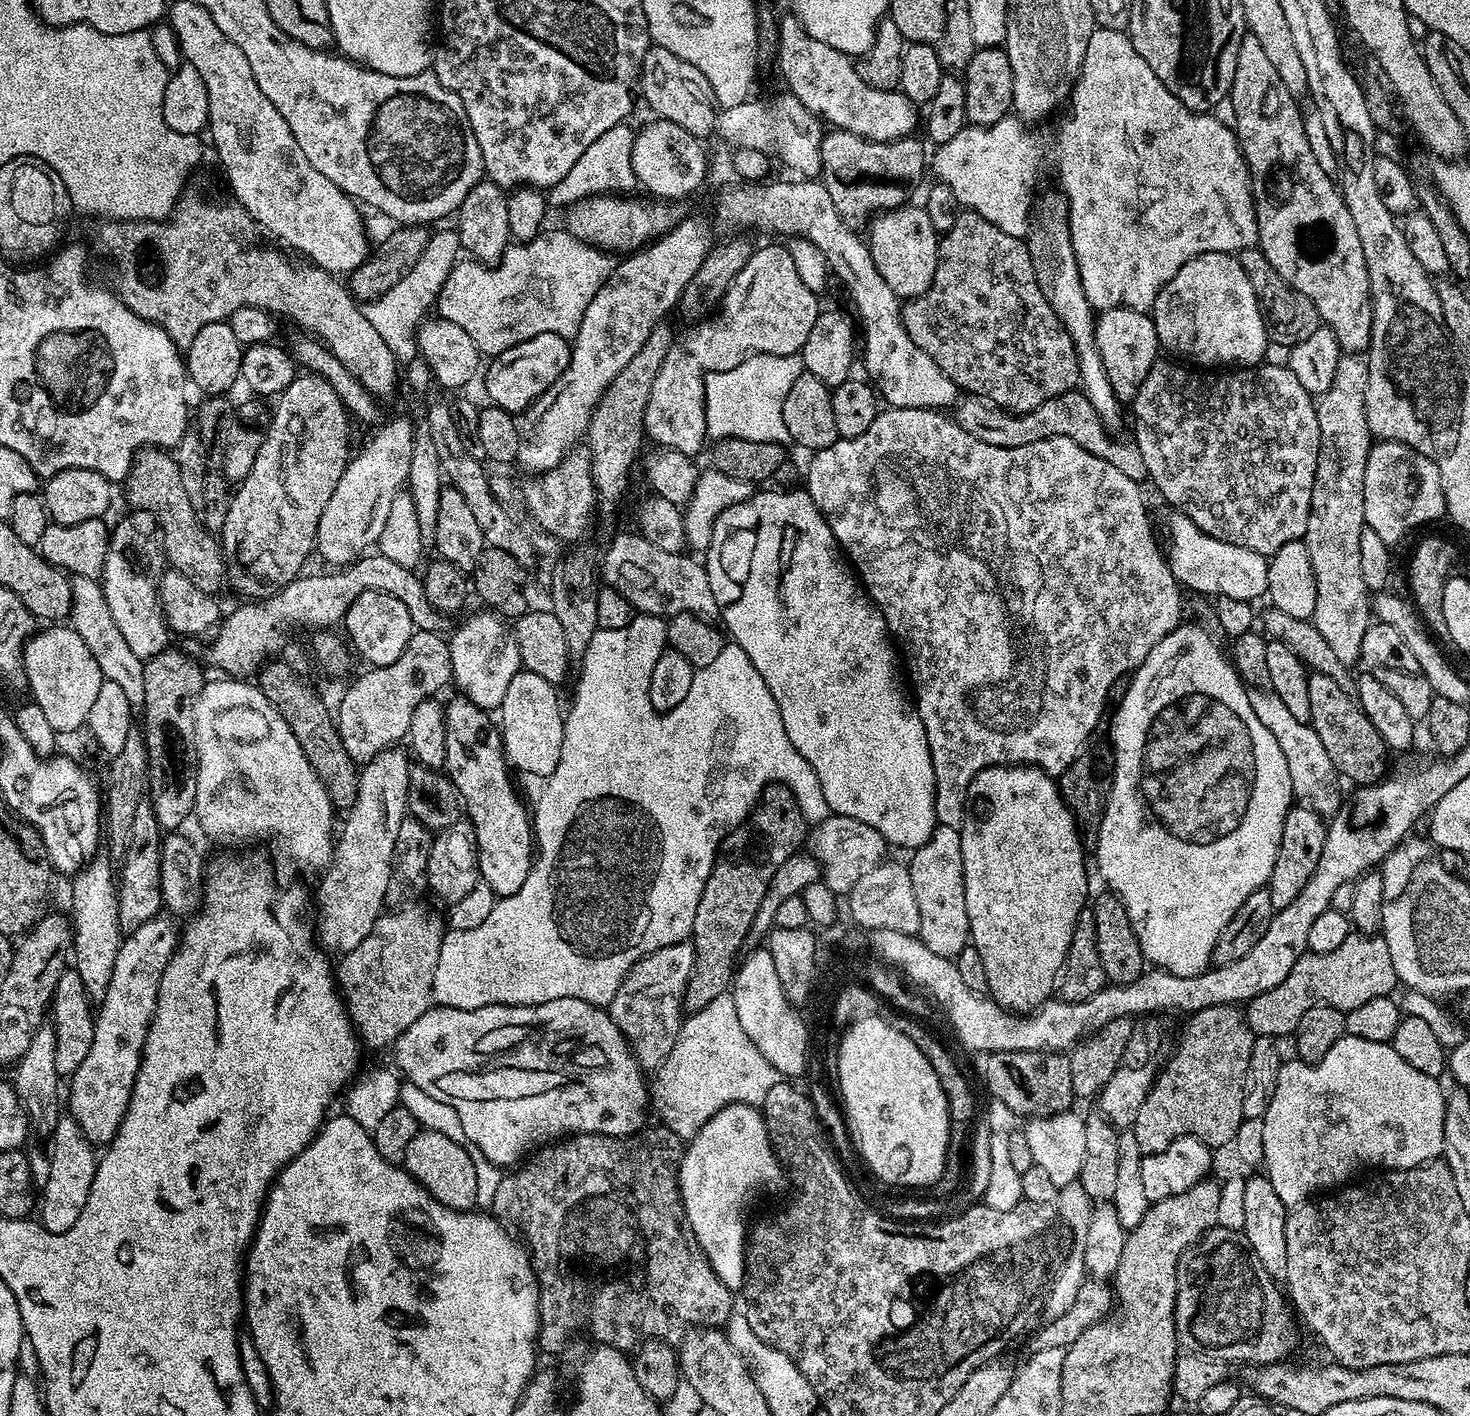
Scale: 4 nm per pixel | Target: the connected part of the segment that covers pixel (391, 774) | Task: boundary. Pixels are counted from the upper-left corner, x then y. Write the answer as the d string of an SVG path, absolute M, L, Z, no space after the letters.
M393 746L367 761L359 769L358 794L352 808L347 809L344 829L339 829L332 850L332 861L323 869L320 889L314 904L320 907L320 917L314 920L318 944L325 953L343 954L354 950L385 911L386 885L394 858L394 842L398 829L408 816L408 787L410 786L410 756Z

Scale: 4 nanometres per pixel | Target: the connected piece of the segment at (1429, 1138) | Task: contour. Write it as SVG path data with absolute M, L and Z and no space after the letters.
M1344 1035L1326 1050L1326 1058L1322 1058L1316 1064L1306 1064L1297 1058L1288 1063L1283 1063L1281 1072L1278 1074L1278 1084L1274 1089L1273 1097L1270 1098L1269 1108L1264 1114L1263 1145L1265 1147L1265 1158L1262 1163L1263 1171L1266 1173L1270 1186L1282 1198L1285 1208L1291 1210L1297 1204L1323 1193L1325 1190L1335 1189L1337 1186L1344 1186L1353 1179L1359 1164L1381 1164L1379 1167L1384 1170L1394 1168L1413 1168L1419 1164L1425 1164L1428 1160L1435 1160L1444 1151L1443 1146L1443 1122L1446 1092L1440 1089L1441 1081L1430 1074L1422 1074L1422 1070L1414 1070L1400 1057L1398 1050L1392 1048L1391 1043L1366 1042L1366 1038L1354 1038Z

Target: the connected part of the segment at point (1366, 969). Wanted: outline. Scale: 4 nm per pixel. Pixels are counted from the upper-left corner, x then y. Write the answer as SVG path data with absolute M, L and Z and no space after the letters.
M1353 931L1346 942L1342 942L1342 946L1338 946L1338 950L1332 950L1330 954L1305 952L1298 958L1298 962L1294 962L1294 970L1290 970L1290 974L1286 974L1284 981L1274 986L1274 990L1266 990L1266 994L1258 994L1253 1000L1249 1000L1246 1005L1248 1025L1257 1036L1290 1035L1295 1033L1298 1022L1302 1022L1302 1014L1306 1014L1306 1010L1314 1006L1325 1004L1345 1013L1370 1002L1370 998L1392 996L1395 988L1398 988L1398 981L1394 962L1390 962L1390 946L1386 946L1383 935Z

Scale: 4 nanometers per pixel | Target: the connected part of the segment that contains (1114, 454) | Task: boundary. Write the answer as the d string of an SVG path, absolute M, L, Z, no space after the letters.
M1073 390L1066 394L1058 394L1058 398L1050 398L1050 402L1042 402L1038 410L1029 412L1005 412L994 402L981 396L965 395L957 399L954 405L954 419L966 434L974 434L974 438L982 438L982 442L990 442L990 446L1030 446L1030 442L1042 442L1042 438L1058 438L1065 436L1070 442L1078 442L1084 450L1090 450L1098 458L1110 462L1117 470L1122 470L1126 478L1137 482L1148 480L1146 462L1142 462L1142 454L1131 439L1115 440L1111 436L1109 425L1098 418L1094 406L1084 397L1083 391Z

